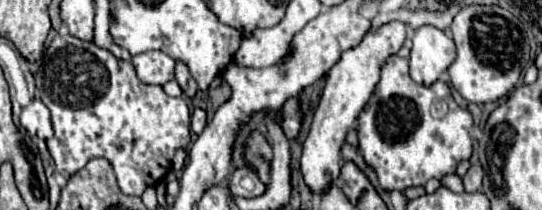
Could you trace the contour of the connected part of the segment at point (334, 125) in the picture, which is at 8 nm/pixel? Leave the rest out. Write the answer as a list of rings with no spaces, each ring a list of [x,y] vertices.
[[[390,22],[378,28],[376,32],[370,32],[364,36],[364,40],[352,48],[346,50],[340,58],[340,62],[328,72],[328,80],[318,104],[318,110],[314,112],[314,120],[308,132],[308,138],[304,142],[304,152],[302,152],[302,176],[306,186],[310,188],[312,194],[322,194],[330,188],[332,180],[340,176],[340,150],[342,144],[346,142],[348,130],[358,118],[360,110],[372,96],[378,80],[380,80],[380,70],[382,64],[386,62],[388,56],[398,54],[404,42],[404,24],[400,22]]]

